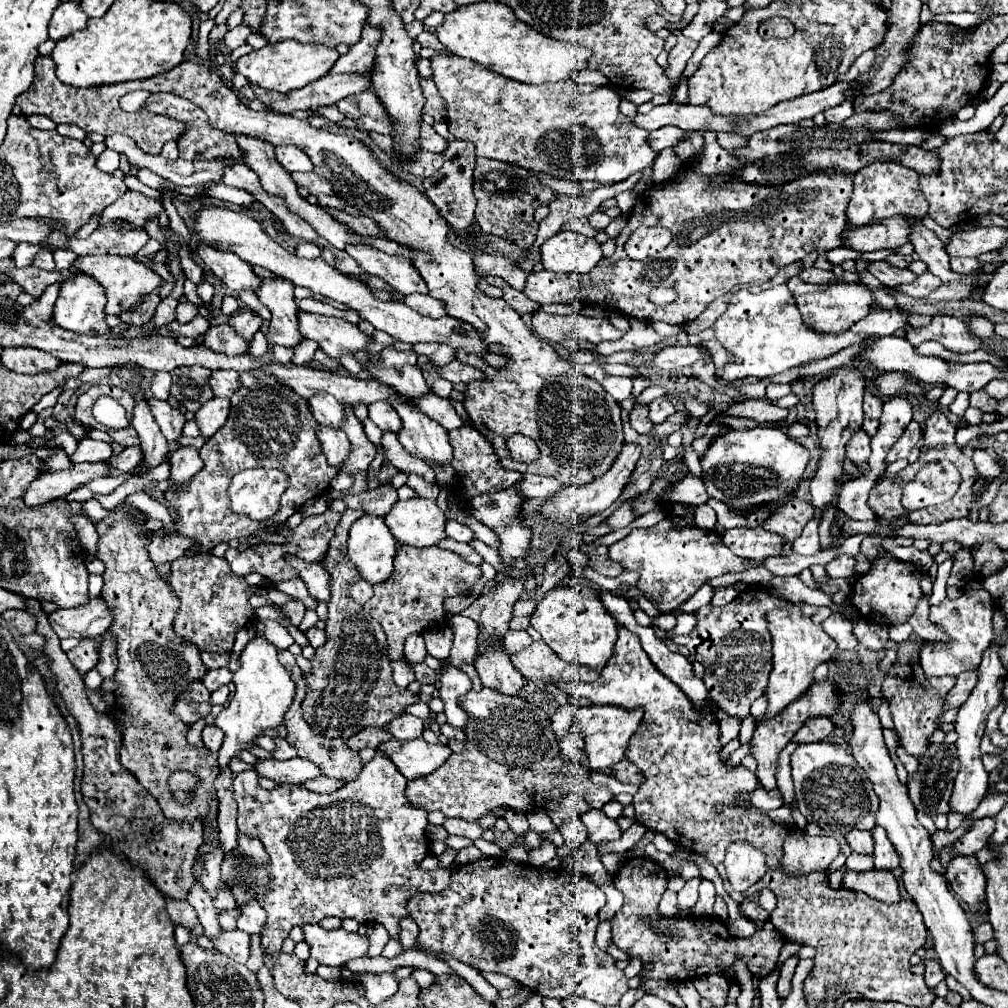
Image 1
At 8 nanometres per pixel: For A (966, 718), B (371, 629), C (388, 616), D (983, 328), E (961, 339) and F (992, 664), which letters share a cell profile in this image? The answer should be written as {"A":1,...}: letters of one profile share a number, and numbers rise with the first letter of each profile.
{"A":1,"B":2,"C":3,"D":4,"E":5,"F":1}

